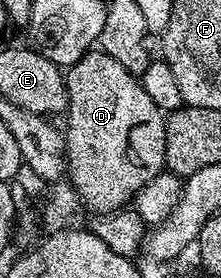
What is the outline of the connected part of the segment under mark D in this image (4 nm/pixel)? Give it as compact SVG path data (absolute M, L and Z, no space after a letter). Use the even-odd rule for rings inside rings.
M92 49L66 68L67 127L65 126L65 175L78 195L78 202L95 215L124 210L139 190L165 167L165 112L153 105L142 82L125 65L113 61L102 49Z

